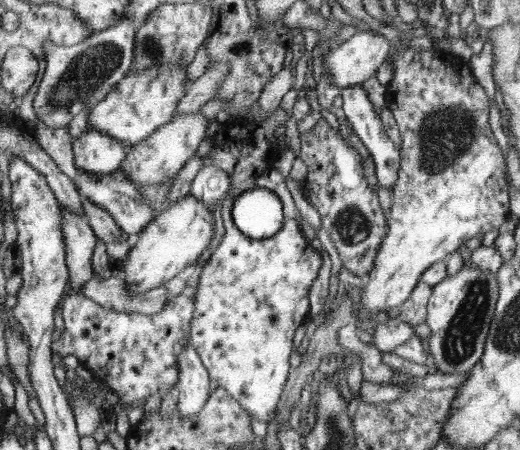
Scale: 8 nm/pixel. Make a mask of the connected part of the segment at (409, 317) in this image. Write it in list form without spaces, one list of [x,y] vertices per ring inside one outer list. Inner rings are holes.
[[[420,280],[417,282],[417,286],[411,290],[407,302],[393,308],[391,314],[415,328],[417,324],[426,322],[428,300],[431,295],[432,287]]]

